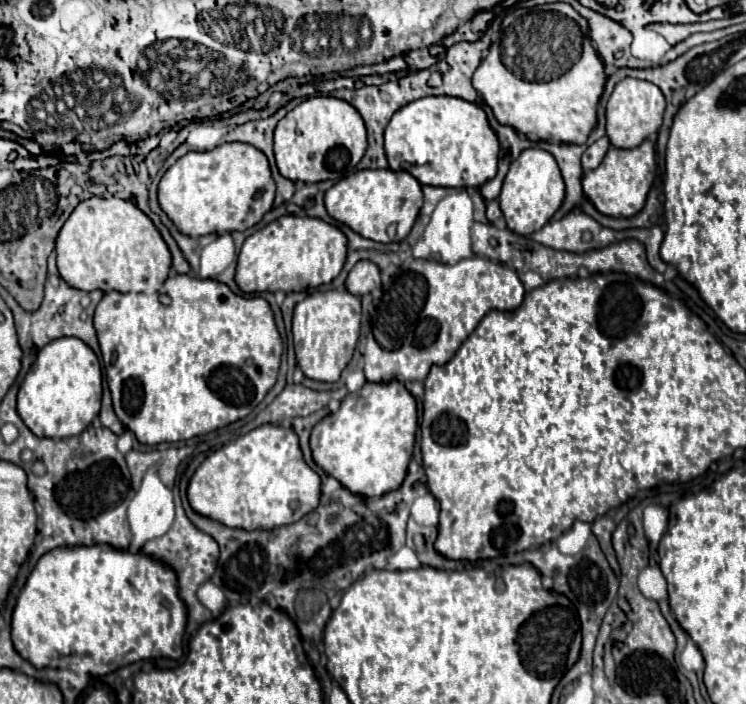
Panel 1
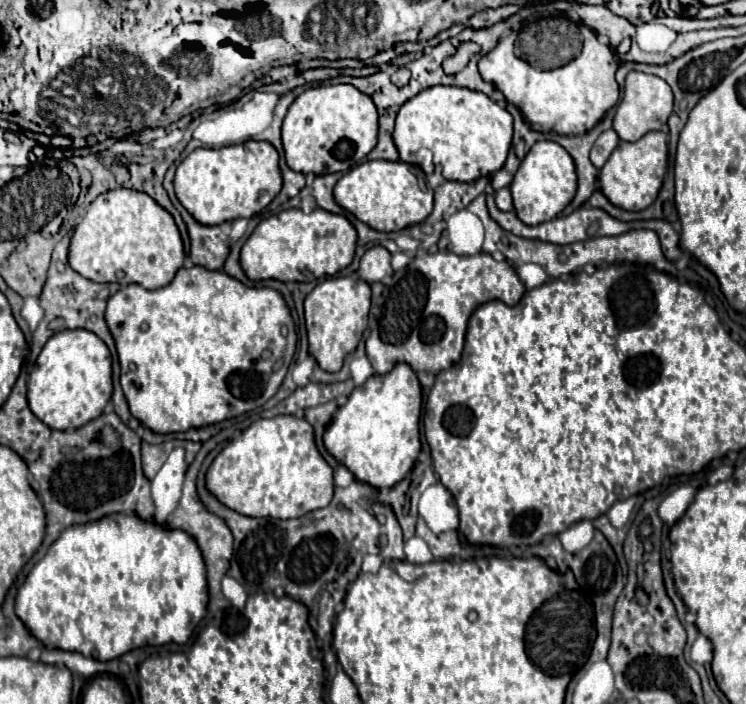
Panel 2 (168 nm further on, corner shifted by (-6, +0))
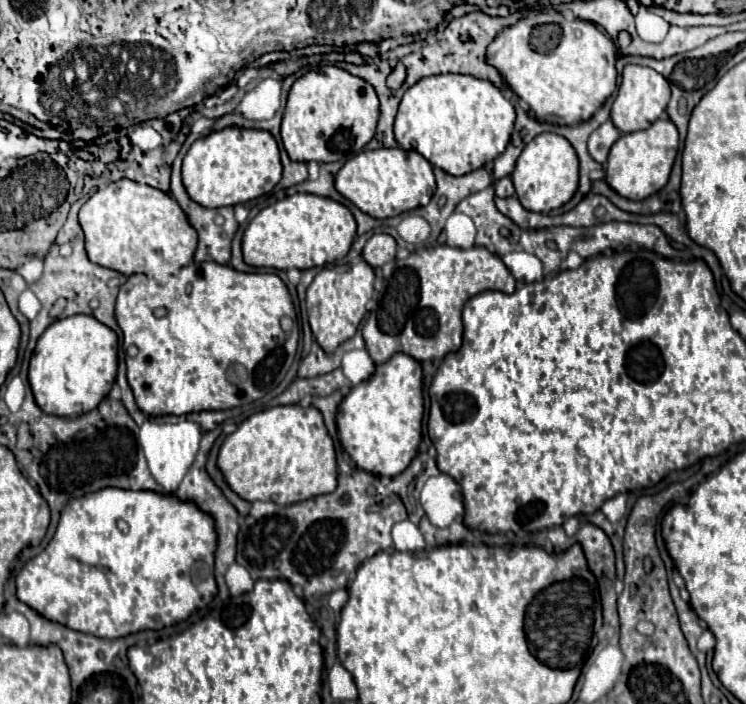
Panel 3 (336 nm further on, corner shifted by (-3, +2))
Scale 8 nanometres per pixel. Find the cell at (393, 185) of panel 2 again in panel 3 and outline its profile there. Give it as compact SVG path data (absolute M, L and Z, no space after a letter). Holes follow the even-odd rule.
M401 147L389 149L367 149L359 155L351 157L335 177L337 191L355 203L363 213L385 219L395 217L403 211L415 209L419 205L427 205L435 191L435 175L433 165L417 151L405 151Z

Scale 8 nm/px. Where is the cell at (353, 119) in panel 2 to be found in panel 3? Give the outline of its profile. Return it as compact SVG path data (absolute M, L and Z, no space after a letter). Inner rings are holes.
M325 65L301 75L287 97L281 139L293 161L345 161L363 151L373 139L379 119L379 99L371 83L335 65Z

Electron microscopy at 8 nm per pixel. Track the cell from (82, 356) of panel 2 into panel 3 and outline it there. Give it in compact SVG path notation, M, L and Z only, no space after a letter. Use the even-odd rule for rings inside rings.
M85 313L53 321L39 337L29 363L29 385L37 405L59 417L95 409L111 391L117 375L117 333Z

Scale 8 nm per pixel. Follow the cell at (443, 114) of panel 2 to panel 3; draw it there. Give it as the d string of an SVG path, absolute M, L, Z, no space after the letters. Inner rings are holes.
M445 73L423 77L405 91L395 117L395 139L405 149L419 151L431 165L449 175L465 175L505 151L513 125L515 109L491 81Z

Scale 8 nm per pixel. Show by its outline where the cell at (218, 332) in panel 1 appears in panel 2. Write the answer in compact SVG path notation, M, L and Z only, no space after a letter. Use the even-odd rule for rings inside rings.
M198 265L182 267L174 281L160 289L120 287L108 299L104 317L116 343L120 385L130 413L154 433L202 429L262 407L282 385L296 351L294 323L278 291L246 287L222 271L208 271Z

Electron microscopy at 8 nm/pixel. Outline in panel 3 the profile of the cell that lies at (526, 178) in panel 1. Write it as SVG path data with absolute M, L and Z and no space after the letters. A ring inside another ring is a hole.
M541 133L521 151L517 165L511 173L515 193L521 205L529 211L549 213L565 205L577 191L579 185L579 159L573 145L557 133Z

